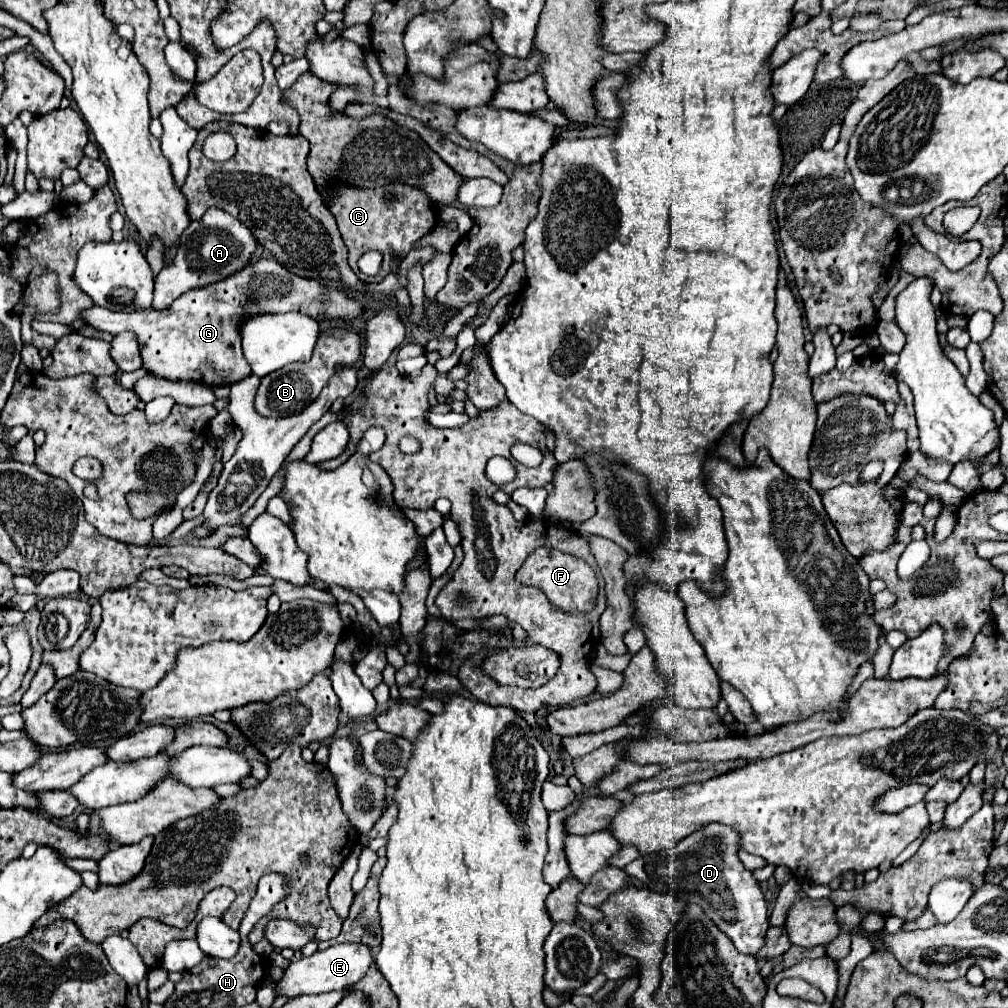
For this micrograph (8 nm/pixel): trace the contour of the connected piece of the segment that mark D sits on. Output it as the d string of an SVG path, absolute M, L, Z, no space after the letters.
M710 823L698 829L698 833L684 837L672 849L642 855L640 859L628 863L624 871L640 879L650 889L664 891L688 905L700 905L714 925L730 937L740 953L754 955L764 945L768 909L760 883L754 879L752 871L742 865L738 851L738 833L734 833L730 825Z

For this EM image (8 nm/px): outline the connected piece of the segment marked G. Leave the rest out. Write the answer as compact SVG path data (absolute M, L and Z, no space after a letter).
M260 259L226 281L218 281L200 289L186 291L164 311L110 311L94 305L82 317L98 331L112 335L132 331L140 345L142 365L148 373L170 381L194 381L204 385L232 385L250 375L250 365L240 351L240 335L236 331L240 315L304 311L322 319L354 319L362 313L362 305L348 299L344 291L330 291L318 281L302 279L272 259Z

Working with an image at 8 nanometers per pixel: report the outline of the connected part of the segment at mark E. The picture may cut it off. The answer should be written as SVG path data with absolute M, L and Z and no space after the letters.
M362 943L334 945L324 951L316 951L310 957L302 957L300 961L292 961L290 967L284 971L282 979L276 983L276 991L278 995L288 995L290 999L294 999L306 993L316 995L316 993L350 989L364 977L364 973L368 973L372 961L374 961L374 953L368 945L362 945Z

